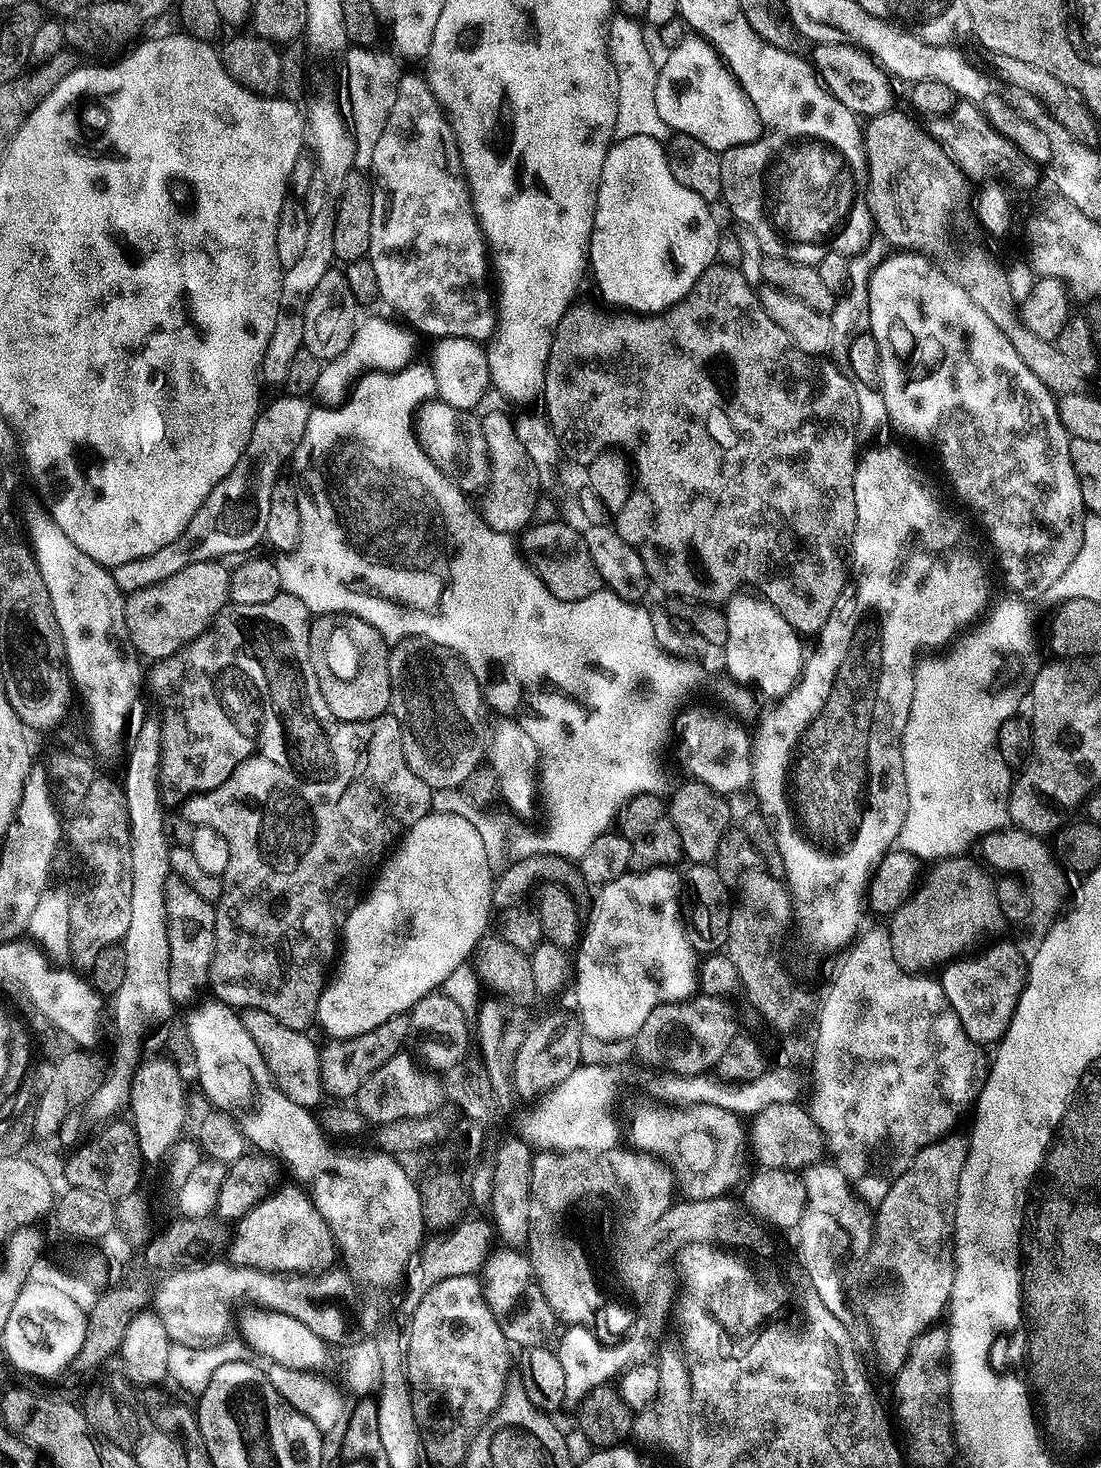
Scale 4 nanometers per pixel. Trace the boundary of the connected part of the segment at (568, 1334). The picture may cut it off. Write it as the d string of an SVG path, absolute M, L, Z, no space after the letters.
M658 1274L651 1279L648 1303L637 1307L634 1312L633 1324L630 1326L625 1337L620 1339L616 1345L605 1346L596 1337L595 1331L592 1331L587 1325L569 1325L561 1333L559 1344L556 1345L556 1353L564 1369L566 1376L566 1390L564 1406L572 1410L577 1409L585 1399L598 1386L609 1383L621 1373L630 1368L639 1365L646 1365L650 1360L650 1350L646 1346L646 1336L653 1341L656 1337L656 1328L660 1329L662 1322L660 1318L665 1311L665 1305L670 1296L670 1292L674 1292L671 1288L672 1282L668 1277L663 1278Z

